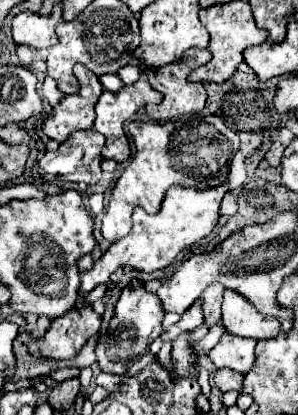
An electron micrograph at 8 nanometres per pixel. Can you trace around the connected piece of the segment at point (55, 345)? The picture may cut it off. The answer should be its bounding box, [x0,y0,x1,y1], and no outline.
[31,303,101,359]

